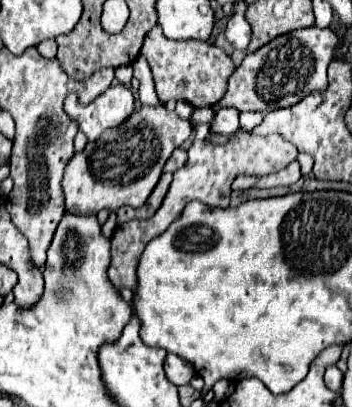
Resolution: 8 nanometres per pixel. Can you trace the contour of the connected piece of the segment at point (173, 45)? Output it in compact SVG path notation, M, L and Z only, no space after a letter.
M158 25L148 31L142 45L142 55L146 55L150 63L156 93L162 103L168 99L184 99L192 107L214 107L226 93L228 75L236 69L232 59L220 47L206 41L170 41Z

